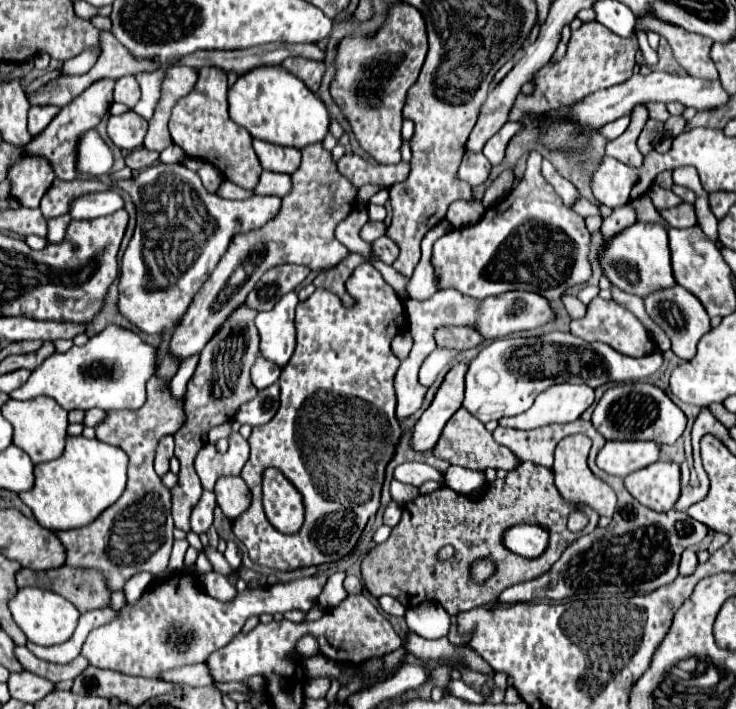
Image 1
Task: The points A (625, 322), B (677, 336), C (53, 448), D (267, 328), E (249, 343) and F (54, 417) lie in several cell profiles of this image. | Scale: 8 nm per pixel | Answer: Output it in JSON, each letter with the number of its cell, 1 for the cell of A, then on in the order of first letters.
{"A":1,"B":2,"C":3,"D":4,"E":5,"F":3}

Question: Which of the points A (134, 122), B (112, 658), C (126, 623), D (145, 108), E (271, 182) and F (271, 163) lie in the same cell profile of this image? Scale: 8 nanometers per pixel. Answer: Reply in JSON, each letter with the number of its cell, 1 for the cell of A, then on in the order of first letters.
{"A":1,"B":2,"C":2,"D":3,"E":4,"F":5}

